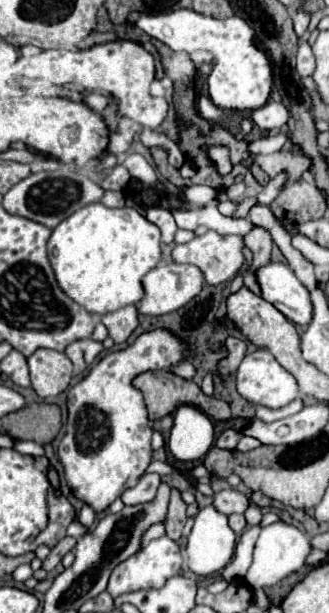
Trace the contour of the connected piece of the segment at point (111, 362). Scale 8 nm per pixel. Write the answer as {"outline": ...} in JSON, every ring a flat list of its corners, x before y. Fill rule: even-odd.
{"outline":[[169,330,145,332,133,342,133,348,127,346,125,350,109,352,107,356,103,356,91,368,91,372,67,392,69,418,67,418,65,436,63,436,57,452,59,452,61,464,65,468,67,486,73,490,75,498,79,498,87,506,91,506,97,514,107,510,113,504,113,500,119,498,127,488,133,488,139,482,139,478,145,474,145,470,151,462,151,454,153,454,151,434,153,434,153,430,149,426,143,395,131,384,131,380,137,374,147,372,147,370,169,370,171,366,181,362,185,352,187,352,187,346,179,338,169,334]]}

